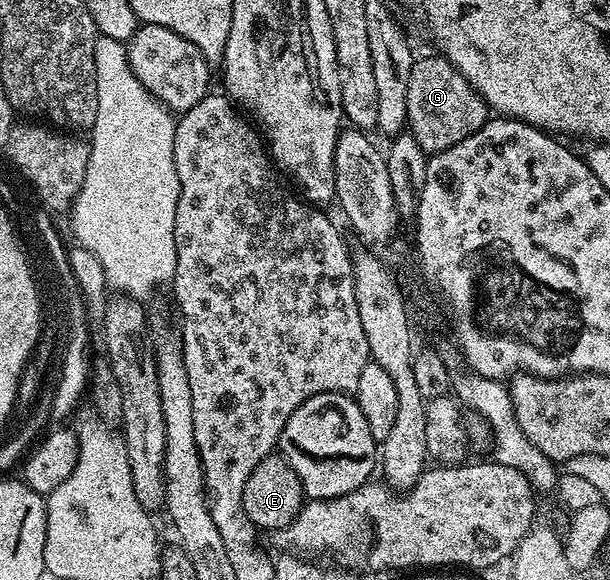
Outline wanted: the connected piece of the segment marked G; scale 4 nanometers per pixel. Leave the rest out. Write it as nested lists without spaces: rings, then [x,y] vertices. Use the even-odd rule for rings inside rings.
[[[418,56],[414,60],[411,79],[407,82],[407,129],[426,155],[455,147],[455,143],[467,139],[467,135],[475,135],[490,117],[489,104],[446,57]]]

